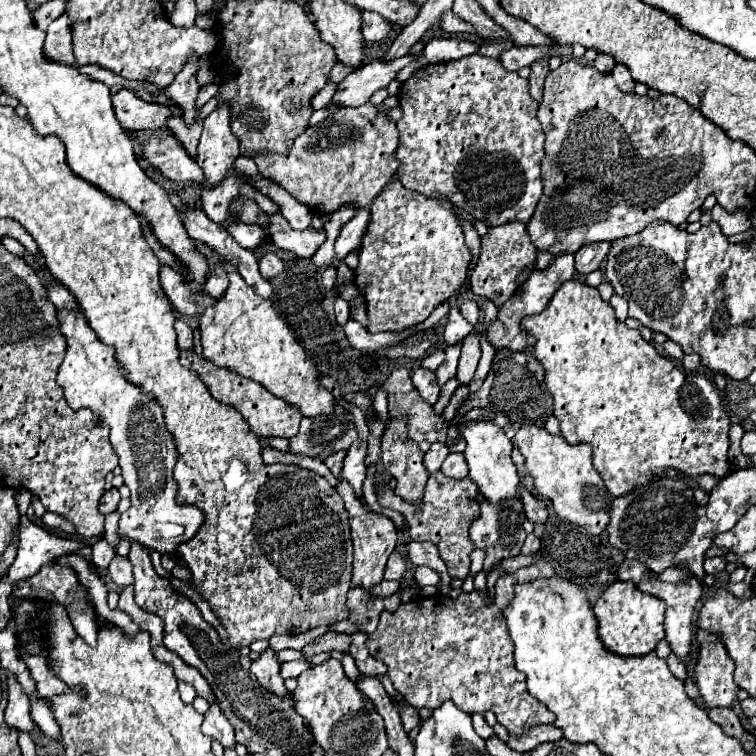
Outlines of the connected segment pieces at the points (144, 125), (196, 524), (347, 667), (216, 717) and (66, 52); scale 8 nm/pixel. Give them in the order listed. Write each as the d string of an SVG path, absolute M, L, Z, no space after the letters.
M120 90L114 94L114 112L124 130L156 130L168 122L170 116L182 116L176 106L148 104L140 100L132 90Z
M58 310L60 332L66 338L66 358L60 364L56 382L64 390L68 406L74 410L90 408L110 426L110 442L120 456L124 484L130 488L132 506L120 514L120 536L136 540L160 554L176 554L176 548L196 536L204 524L204 512L192 504L176 500L176 480L172 476L178 452L172 434L164 428L162 408L140 388L124 380L120 364L114 358L114 346L98 340L82 312Z
M346 654L346 656L342 658L342 666L344 666L344 672L346 672L348 680L352 680L354 684L358 684L358 668L356 668L354 658L352 658L350 654Z
M212 704L210 710L204 716L204 724L202 724L202 732L214 740L218 740L224 748L234 748L236 740L234 740L234 732L232 732L232 724L228 722L228 718L222 714L222 710L218 708L218 704Z
M62 14L48 26L42 52L52 62L60 62L68 66L76 64L76 58L72 52L72 32L68 32L68 16Z

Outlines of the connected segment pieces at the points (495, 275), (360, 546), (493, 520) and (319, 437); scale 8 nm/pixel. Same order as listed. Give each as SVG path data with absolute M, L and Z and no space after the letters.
M506 224L500 228L490 228L482 238L482 252L476 266L470 270L470 288L476 296L482 296L496 306L504 304L520 286L518 276L526 268L536 266L536 248L528 240L524 224Z
M340 482L336 488L346 504L346 510L350 514L350 528L352 528L352 542L354 542L354 572L352 572L352 588L364 588L366 592L370 592L372 586L382 582L384 576L384 566L388 556L394 552L396 548L396 526L390 518L380 516L376 512L370 512L368 506L358 500L352 492L352 488L348 488L348 484Z
M520 498L516 500L506 500L504 504L488 504L488 500L480 500L480 506L482 506L482 514L480 518L472 524L470 528L470 540L474 542L476 548L484 550L486 552L486 560L484 560L484 572L490 572L490 568L504 560L504 558L512 558L512 556L518 556L520 554L520 548L524 544L524 538L526 538L526 532L522 528L522 522L526 520L524 516L524 510L522 510L522 502Z
M336 406L332 416L316 416L316 418L312 418L312 420L302 418L300 432L296 434L296 438L290 438L290 452L306 454L306 456L314 456L314 458L324 460L324 458L328 458L332 452L348 450L350 444L352 444L356 438L358 438L358 432L356 432L352 414L350 414L346 408Z

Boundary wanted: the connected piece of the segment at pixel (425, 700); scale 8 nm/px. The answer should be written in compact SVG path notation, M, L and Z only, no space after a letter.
M540 558L538 562L524 566L510 576L498 578L496 592L492 598L488 592L482 590L472 590L470 594L460 592L456 600L444 594L436 594L434 598L418 596L416 600L402 604L394 614L384 610L376 632L366 640L366 648L376 660L388 666L388 676L394 688L414 708L422 708L422 706L438 708L444 700L452 700L460 710L468 714L484 714L486 710L492 710L510 736L520 736L532 726L554 724L556 716L548 712L548 708L544 708L544 704L540 704L534 696L530 696L526 688L524 672L518 672L514 668L514 644L510 640L504 620L504 610L508 602L514 598L516 584L534 582L538 578L552 578L552 576L556 576L554 568L544 558Z

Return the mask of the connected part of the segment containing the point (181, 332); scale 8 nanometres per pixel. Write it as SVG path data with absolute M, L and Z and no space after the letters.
M182 318L176 320L176 334L178 334L178 348L180 350L194 350L192 328Z

